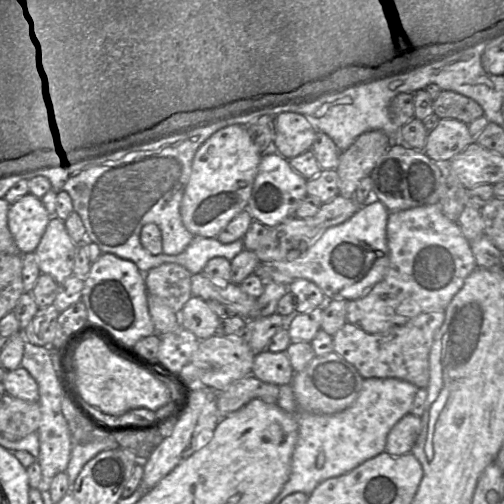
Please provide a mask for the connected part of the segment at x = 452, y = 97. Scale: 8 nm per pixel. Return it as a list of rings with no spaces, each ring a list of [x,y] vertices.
[[[442,91],[433,102],[433,113],[440,119],[454,119],[465,124],[483,117],[482,107],[466,96],[452,91]]]

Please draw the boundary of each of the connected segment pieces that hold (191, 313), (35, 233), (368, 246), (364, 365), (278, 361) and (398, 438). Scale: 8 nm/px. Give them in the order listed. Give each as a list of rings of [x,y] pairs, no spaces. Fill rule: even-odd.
[[[194,296],[185,303],[179,314],[180,325],[199,340],[218,333],[219,319],[206,301]]]
[[[31,194],[10,205],[8,228],[21,254],[34,253],[51,217],[41,200]]]
[[[371,199],[347,221],[328,228],[296,259],[269,263],[291,279],[303,278],[315,283],[326,299],[355,300],[364,295],[385,275],[389,264],[386,227],[389,211],[377,199]]]
[[[444,312],[421,313],[407,323],[369,334],[346,322],[333,336],[333,352],[356,367],[366,378],[396,378],[426,389],[429,382],[429,353],[435,335],[445,319]]]
[[[265,349],[255,355],[252,374],[262,382],[278,386],[291,384],[294,373],[286,352]]]
[[[409,413],[403,416],[390,430],[385,452],[393,456],[410,453],[415,444],[415,435],[421,430],[421,418]]]

